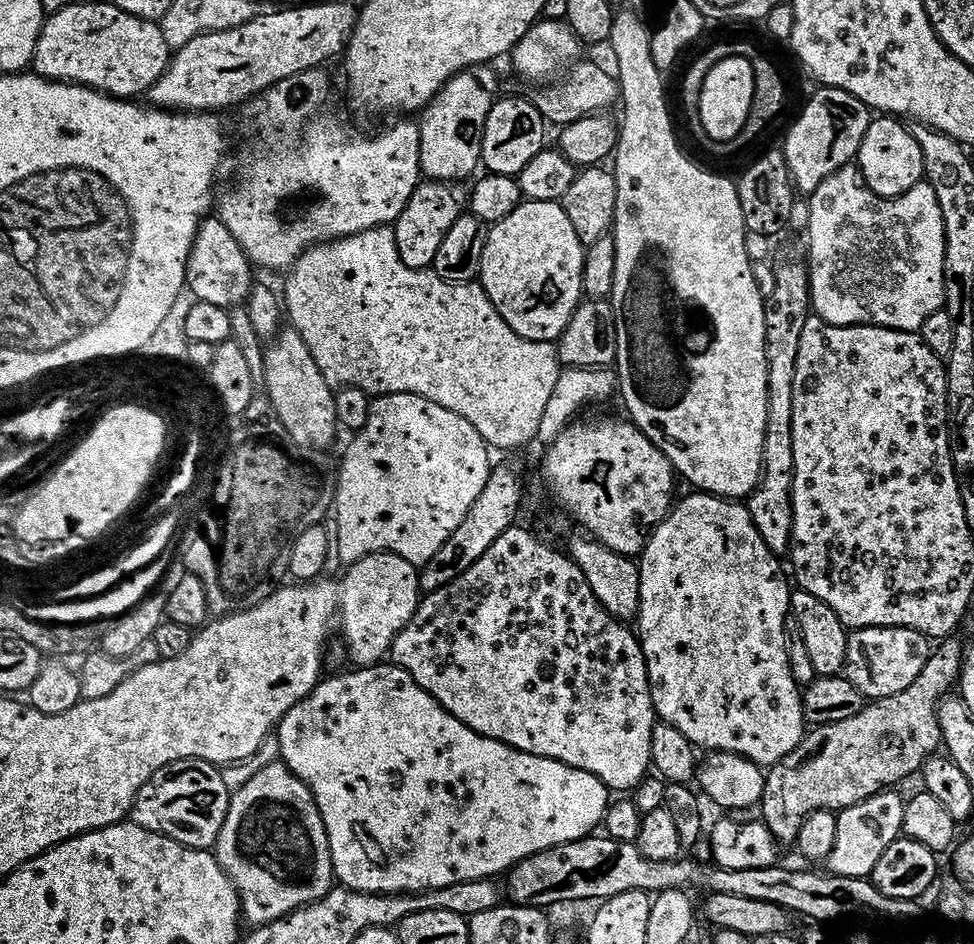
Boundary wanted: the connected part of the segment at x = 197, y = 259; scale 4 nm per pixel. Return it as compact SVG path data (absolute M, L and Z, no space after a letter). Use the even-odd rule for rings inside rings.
M208 218L200 225L196 240L191 247L191 258L188 261L186 284L200 302L216 310L236 308L245 303L252 295L254 265L242 250L240 240L226 230L219 218Z

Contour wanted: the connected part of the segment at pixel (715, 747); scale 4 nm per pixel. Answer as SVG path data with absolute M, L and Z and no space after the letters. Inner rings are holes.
M716 498L713 504L692 504L681 512L671 515L655 525L652 541L644 552L644 561L639 561L640 569L640 610L638 613L638 639L644 647L644 657L648 663L648 683L652 687L652 702L656 715L665 725L681 732L697 749L706 748L711 752L729 752L744 756L759 766L779 765L804 740L804 702L801 685L792 675L792 662L788 641L786 642L786 622L790 618L793 589L788 588L788 580L780 569L781 561L771 552L754 526L754 518L743 503L728 498Z

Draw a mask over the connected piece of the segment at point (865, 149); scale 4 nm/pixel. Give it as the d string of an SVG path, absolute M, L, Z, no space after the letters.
M876 119L869 123L866 138L862 138L858 165L867 188L874 197L882 200L895 200L897 196L906 194L924 180L924 159L920 149L920 140L912 137L900 125L903 123L895 119Z

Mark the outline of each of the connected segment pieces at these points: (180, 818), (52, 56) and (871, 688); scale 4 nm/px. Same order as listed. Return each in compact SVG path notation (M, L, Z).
M188 766L168 774L173 776L165 775L147 784L132 804L131 823L139 828L158 832L176 844L183 844L185 848L215 849L216 840L222 834L222 826L228 817L228 807L233 795L227 782L216 772L219 771L209 770L204 766Z
M115 3L72 4L43 21L36 51L30 61L35 75L53 82L67 82L91 88L113 98L140 98L147 93L168 71L170 49L163 27L139 20L126 14Z
M862 628L853 631L848 638L848 658L842 669L843 675L869 701L890 698L909 688L917 678L916 672L922 674L920 665L926 666L934 651L927 636L909 628Z

